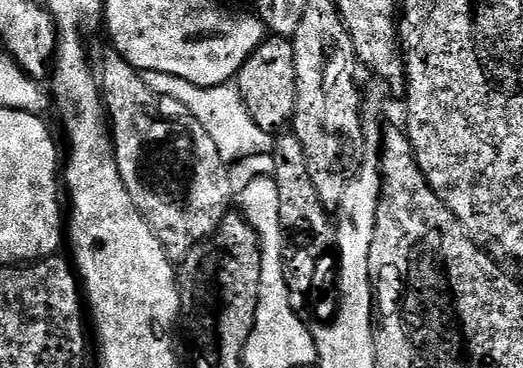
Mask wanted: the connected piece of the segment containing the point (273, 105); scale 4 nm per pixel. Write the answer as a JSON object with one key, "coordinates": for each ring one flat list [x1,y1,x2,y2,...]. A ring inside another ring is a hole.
{"coordinates":[[268,36,261,42,259,50,255,50,246,60,246,64,240,69,238,75,238,89,252,117,262,129,276,132,279,126,284,126,293,121,296,116,296,53,291,41,283,37]]}

